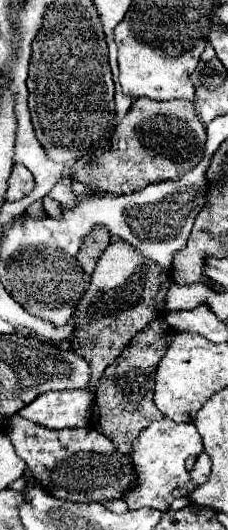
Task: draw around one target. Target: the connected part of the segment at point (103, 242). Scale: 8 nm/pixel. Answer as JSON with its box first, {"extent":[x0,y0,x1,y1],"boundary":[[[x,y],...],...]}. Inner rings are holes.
{"extent":[77,226,111,276],"boundary":[[[97,226],[97,230],[93,230],[85,238],[85,242],[83,242],[81,250],[79,250],[79,256],[77,256],[77,260],[81,262],[81,268],[85,272],[85,276],[93,274],[95,262],[99,260],[99,256],[103,254],[103,250],[109,246],[109,242],[111,242],[111,234],[107,230],[103,230],[103,226]]]}

